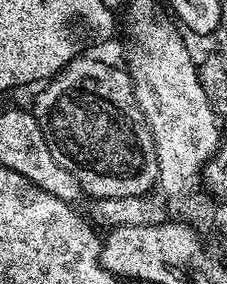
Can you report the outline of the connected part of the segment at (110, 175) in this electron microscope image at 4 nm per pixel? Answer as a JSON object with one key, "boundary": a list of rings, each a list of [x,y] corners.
{"boundary":[[[85,54],[76,57],[76,59],[68,63],[63,72],[53,76],[40,90],[41,92],[36,96],[36,105],[31,105],[30,111],[36,115],[38,126],[42,126],[42,134],[46,138],[46,146],[50,146],[50,154],[54,158],[54,162],[58,162],[58,166],[62,166],[62,170],[74,174],[74,178],[80,183],[81,189],[87,195],[89,192],[89,197],[126,198],[127,196],[147,196],[157,187],[160,175],[158,174],[158,154],[154,150],[154,134],[150,134],[150,126],[136,101],[132,78],[123,67],[115,68],[114,65],[107,64],[104,60],[95,60],[92,54]]]}

